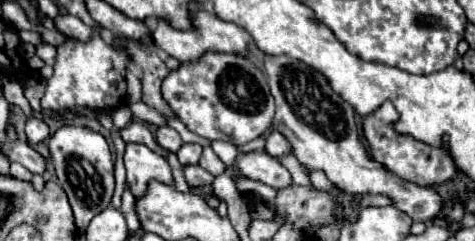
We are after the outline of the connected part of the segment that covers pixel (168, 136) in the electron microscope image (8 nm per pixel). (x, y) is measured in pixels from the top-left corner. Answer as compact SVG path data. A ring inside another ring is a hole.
M163 125L163 127L157 127L157 133L155 133L155 139L157 143L163 147L163 149L169 149L169 151L177 151L181 147L181 137L175 129L171 129L169 125Z

